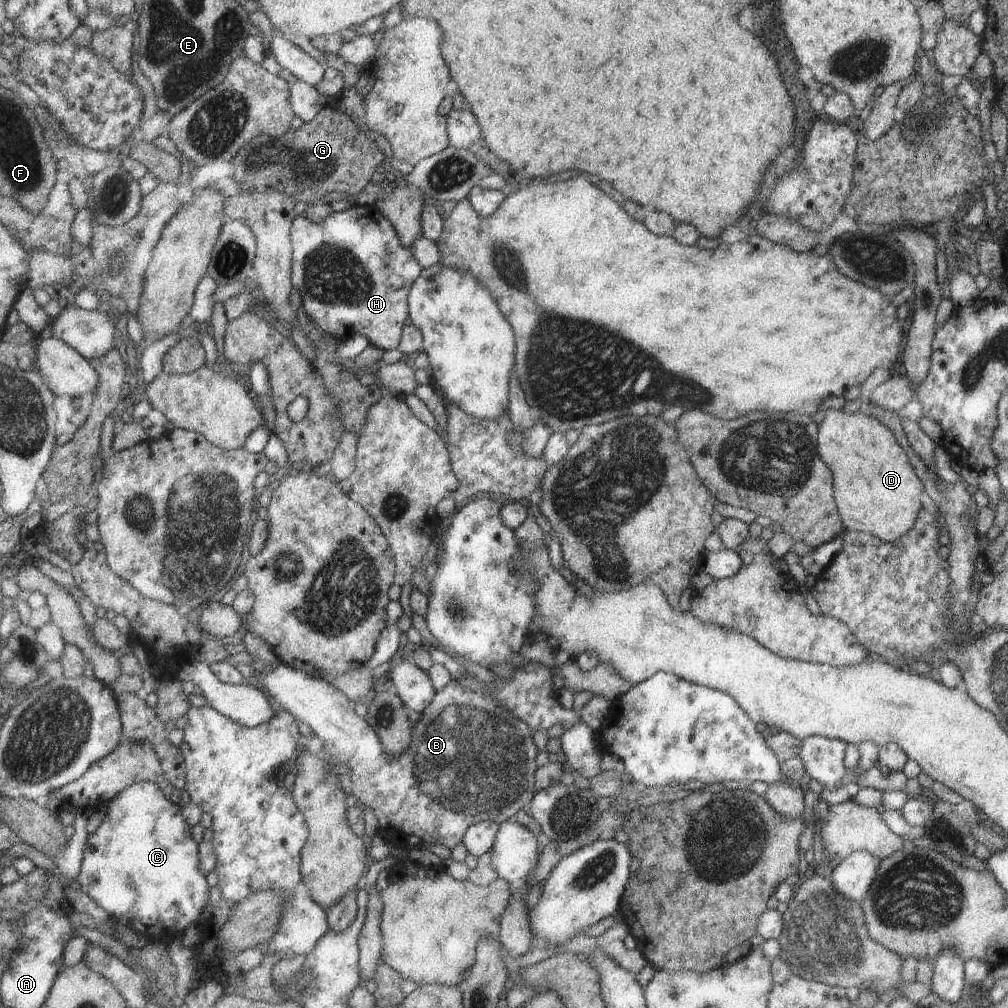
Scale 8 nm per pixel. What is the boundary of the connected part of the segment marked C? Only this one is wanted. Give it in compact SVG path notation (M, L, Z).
M143 782L133 784L130 788L117 794L117 797L113 798L113 800L107 804L107 809L101 825L93 834L88 836L87 848L85 848L82 863L82 872L77 880L79 886L87 896L107 912L110 919L113 918L119 923L129 925L135 932L145 934L149 940L159 940L165 944L169 944L176 939L181 939L183 932L185 932L191 924L195 924L196 926L200 924L200 917L204 913L207 902L210 903L209 896L212 894L211 888L209 888L209 882L207 882L207 876L204 874L204 871L201 870L200 846L195 842L195 838L192 839L192 836L189 834L189 824L185 822L184 816L182 815L183 808L170 802L157 784Z

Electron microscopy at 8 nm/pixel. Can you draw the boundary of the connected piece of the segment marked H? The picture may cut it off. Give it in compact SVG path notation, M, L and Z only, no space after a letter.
M354 204L344 212L333 212L325 222L321 224L314 224L304 218L302 215L297 216L296 222L293 222L292 229L292 242L293 242L293 263L292 263L292 284L294 288L301 294L302 297L302 316L308 322L312 322L312 326L319 328L320 333L341 338L341 340L349 339L355 334L363 334L367 336L369 341L374 346L377 346L382 351L400 349L402 340L402 333L405 326L409 323L410 310L408 306L409 292L411 292L413 284L421 277L424 268L417 262L417 258L413 256L411 249L405 248L400 242L400 236L396 232L396 228L392 223L383 216L375 205L360 206Z

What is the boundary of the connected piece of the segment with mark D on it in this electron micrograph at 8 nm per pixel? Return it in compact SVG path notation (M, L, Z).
M841 409L825 410L823 420L817 426L815 450L821 456L821 462L831 470L832 498L845 531L869 534L881 542L892 543L913 528L917 512L922 508L919 496L923 484L913 472L905 452L883 424L860 411L845 414Z

